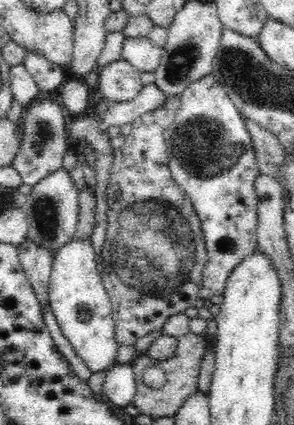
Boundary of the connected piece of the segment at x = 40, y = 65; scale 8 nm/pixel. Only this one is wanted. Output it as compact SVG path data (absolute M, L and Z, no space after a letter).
M26 49L22 64L41 91L55 90L63 84L66 67L53 64L31 49Z

